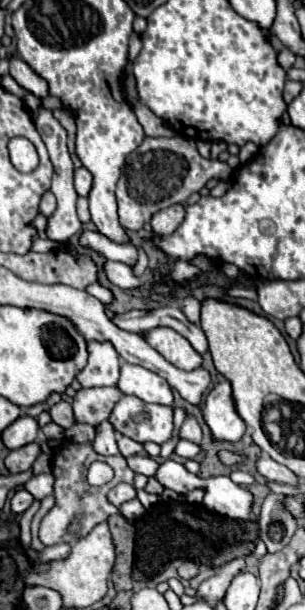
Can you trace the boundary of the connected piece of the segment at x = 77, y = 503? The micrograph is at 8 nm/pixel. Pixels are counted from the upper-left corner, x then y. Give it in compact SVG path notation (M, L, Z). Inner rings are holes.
M65 443L63 447L59 447L59 451L55 453L55 459L53 459L53 475L55 475L57 503L41 519L41 525L39 525L39 541L45 547L57 545L57 543L75 543L75 541L83 539L85 535L89 535L95 525L99 525L101 521L107 521L111 515L119 513L119 507L109 503L107 493L121 481L133 483L133 477L135 477L133 471L127 467L125 457L121 457L121 455L119 457L101 457L91 449L91 445L77 445L77 443ZM95 461L105 461L115 471L115 477L107 485L91 487L85 481L85 473L89 469L89 465Z

